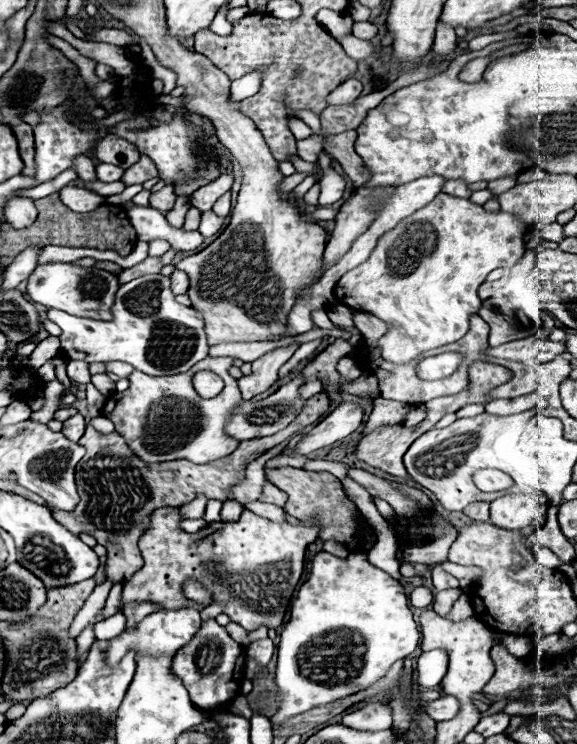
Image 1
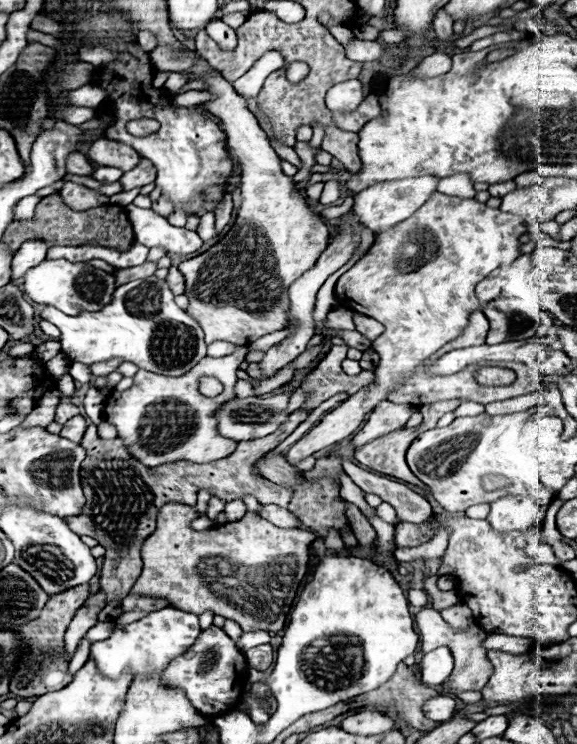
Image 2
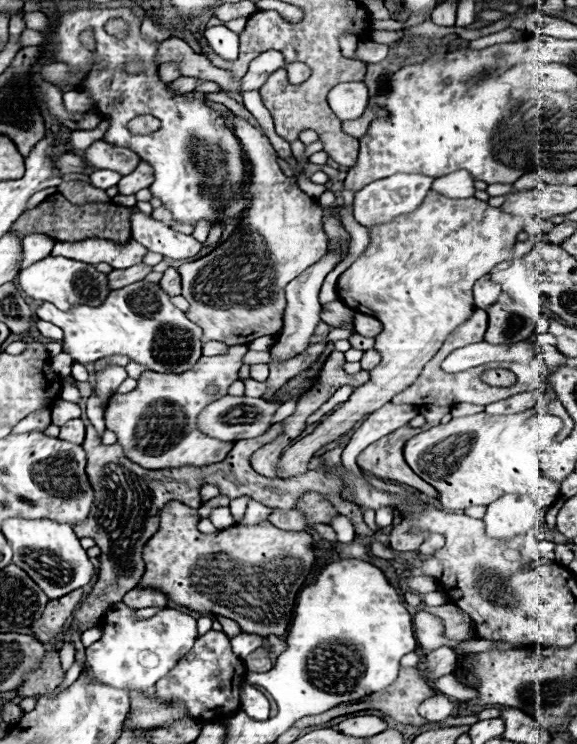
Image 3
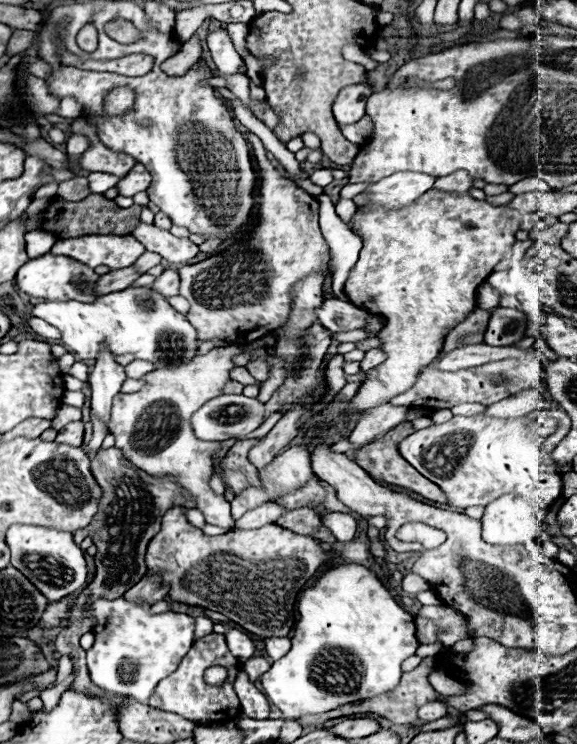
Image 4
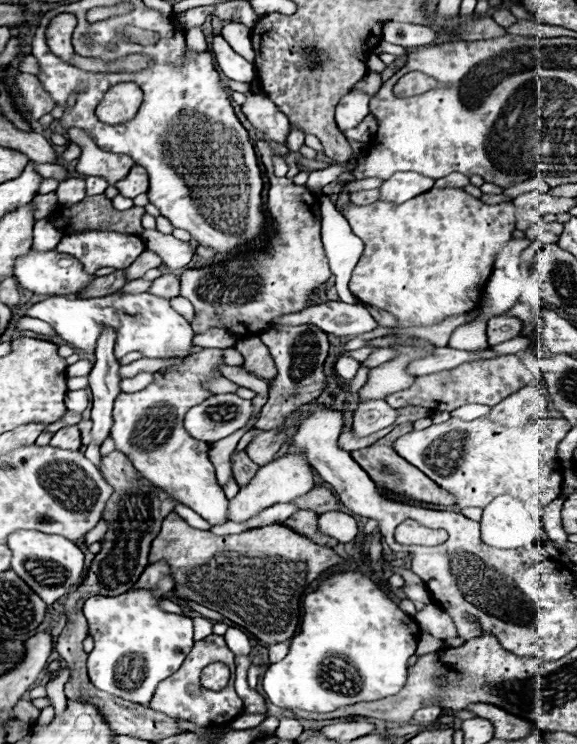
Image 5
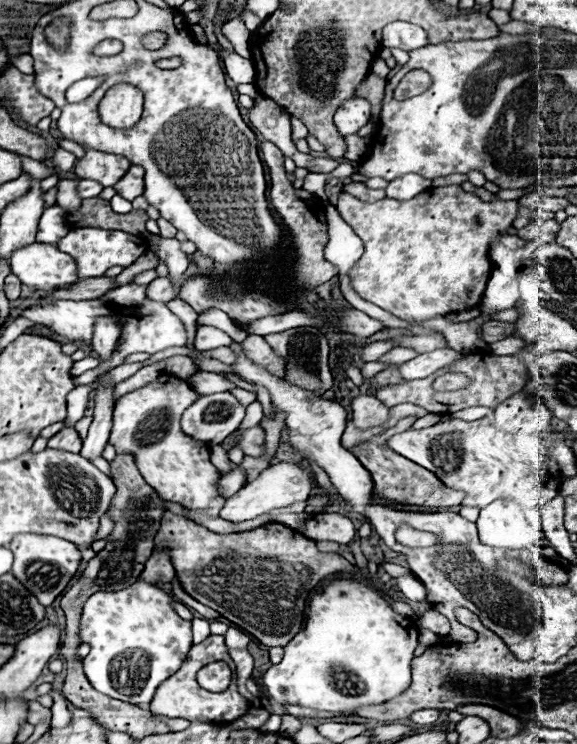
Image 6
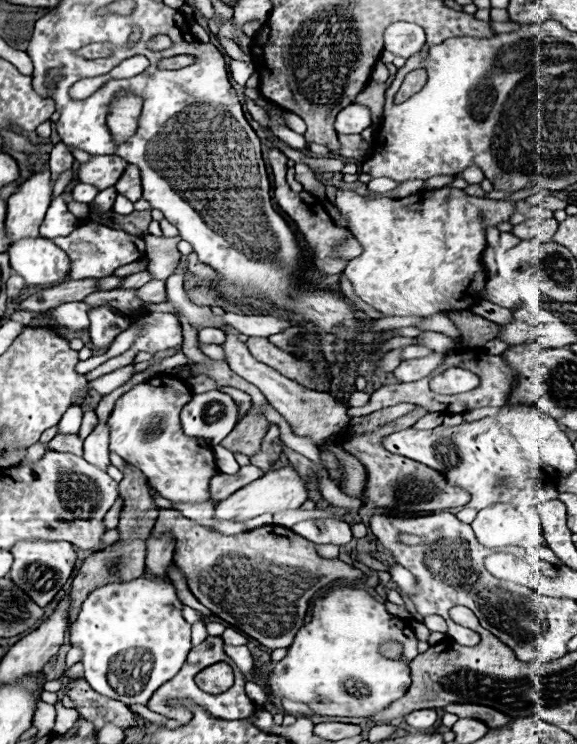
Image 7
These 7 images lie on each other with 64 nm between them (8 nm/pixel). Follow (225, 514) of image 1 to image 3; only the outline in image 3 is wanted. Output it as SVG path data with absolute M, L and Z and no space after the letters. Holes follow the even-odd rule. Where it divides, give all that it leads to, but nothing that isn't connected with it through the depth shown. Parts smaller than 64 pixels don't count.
M240 496L240 498L234 498L234 500L230 502L230 512L232 512L232 516L234 516L234 520L236 520L236 522L244 516L246 506L248 506L248 502L250 502L250 500L252 500L250 496Z

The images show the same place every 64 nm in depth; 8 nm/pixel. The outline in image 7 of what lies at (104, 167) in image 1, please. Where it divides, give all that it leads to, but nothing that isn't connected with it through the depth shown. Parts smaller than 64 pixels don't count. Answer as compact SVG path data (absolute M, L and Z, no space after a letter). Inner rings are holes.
M76 184L74 186L74 190L72 190L72 200L76 200L76 202L84 202L84 204L90 204L92 200L94 200L94 196L96 196L98 192L96 192L96 188L92 188L90 184Z

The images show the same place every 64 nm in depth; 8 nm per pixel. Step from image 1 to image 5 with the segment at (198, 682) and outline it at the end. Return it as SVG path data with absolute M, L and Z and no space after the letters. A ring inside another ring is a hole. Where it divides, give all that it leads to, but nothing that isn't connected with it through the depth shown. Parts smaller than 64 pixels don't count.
M210 634L208 638L200 640L194 644L192 652L186 656L184 664L178 668L178 672L174 672L172 676L168 676L168 680L162 680L154 692L154 698L150 702L150 708L156 712L162 712L166 716L172 718L180 718L180 720L190 720L198 726L216 726L216 724L228 724L234 718L238 718L244 712L244 702L238 698L238 694L234 692L234 680L230 680L230 684L220 690L220 692L212 692L206 690L200 684L200 672L206 664L212 662L224 662L230 666L230 670L234 672L234 654L228 650L226 642L222 636Z

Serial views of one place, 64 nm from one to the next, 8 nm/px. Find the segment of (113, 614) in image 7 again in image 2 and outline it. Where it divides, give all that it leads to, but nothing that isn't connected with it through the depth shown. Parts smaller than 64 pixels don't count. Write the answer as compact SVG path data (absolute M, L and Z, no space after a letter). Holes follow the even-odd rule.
M162 608L150 612L146 618L138 622L114 626L112 634L106 640L94 642L90 646L90 658L94 660L98 672L106 678L116 680L126 670L130 670L134 678L136 676L150 678L154 674L164 672L174 658L184 654L194 644L198 634L200 634L200 626L196 614L188 614L176 608Z

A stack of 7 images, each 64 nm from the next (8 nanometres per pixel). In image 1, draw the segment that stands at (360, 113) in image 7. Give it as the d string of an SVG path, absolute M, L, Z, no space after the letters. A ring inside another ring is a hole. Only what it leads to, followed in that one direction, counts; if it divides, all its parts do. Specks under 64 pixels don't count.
M350 78L346 82L342 82L334 92L328 94L326 102L330 106L342 106L342 104L354 104L360 98L362 92L362 84L356 78Z

